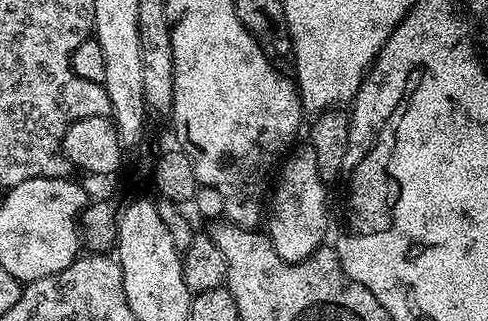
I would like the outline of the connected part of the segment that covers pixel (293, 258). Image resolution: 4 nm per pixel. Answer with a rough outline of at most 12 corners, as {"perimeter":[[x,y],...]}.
{"perimeter":[[294,147],[276,173],[267,235],[303,262],[326,243],[319,158]]}

